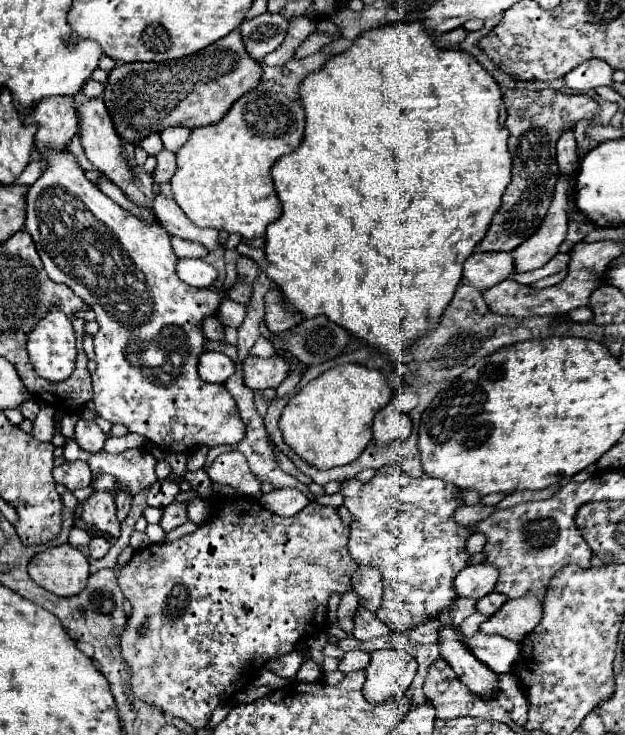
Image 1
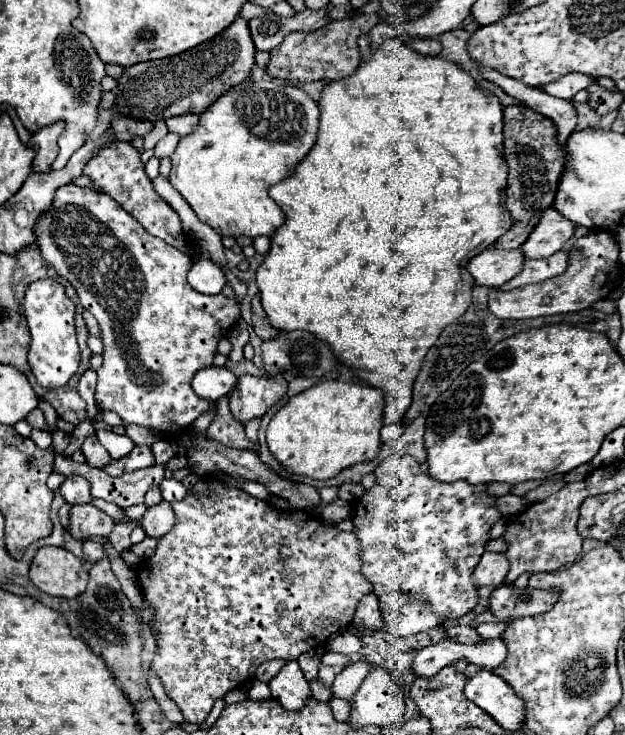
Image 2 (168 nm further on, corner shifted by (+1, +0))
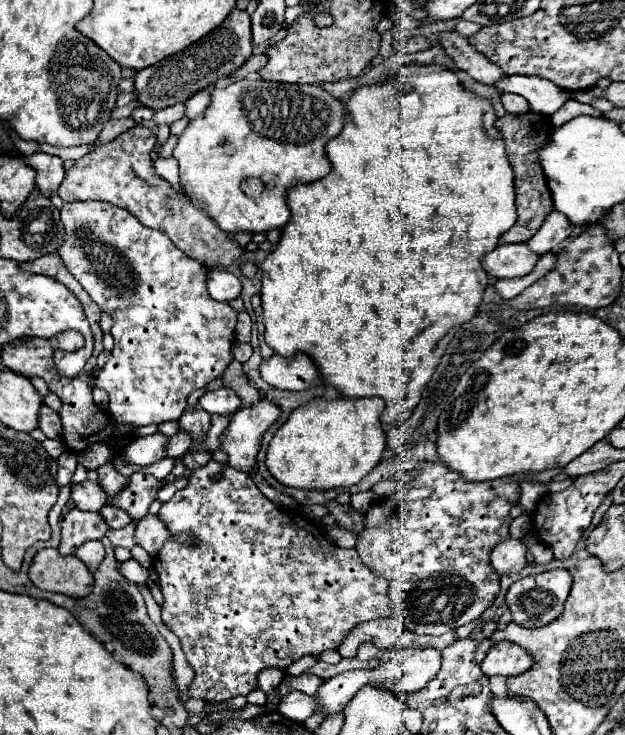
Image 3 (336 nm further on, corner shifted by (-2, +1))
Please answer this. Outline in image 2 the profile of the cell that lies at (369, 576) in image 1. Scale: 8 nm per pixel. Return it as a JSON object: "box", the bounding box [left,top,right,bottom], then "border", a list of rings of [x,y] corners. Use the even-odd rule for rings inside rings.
{"box":[353,592,383,630],"border":[[[369,592],[359,600],[353,626],[365,626],[365,628],[377,628],[377,630],[383,628],[383,618],[379,614],[379,598],[375,596],[375,592]]]}

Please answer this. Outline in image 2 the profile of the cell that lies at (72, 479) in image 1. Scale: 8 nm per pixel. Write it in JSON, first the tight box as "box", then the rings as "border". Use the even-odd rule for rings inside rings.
{"box":[59,474,91,504],"border":[[[77,474],[67,476],[59,490],[61,490],[61,496],[65,498],[65,502],[69,502],[69,504],[85,504],[91,500],[89,482]]]}

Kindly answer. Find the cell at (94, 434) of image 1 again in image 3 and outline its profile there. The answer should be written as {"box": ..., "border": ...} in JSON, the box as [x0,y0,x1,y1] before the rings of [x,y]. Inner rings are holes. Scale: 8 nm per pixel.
{"box":[98,463,130,497],"border":[[[106,463],[106,465],[98,467],[98,483],[102,485],[102,489],[106,491],[108,497],[116,497],[118,493],[122,493],[128,487],[130,479],[124,477],[124,475],[120,475],[114,469],[112,463]]]}

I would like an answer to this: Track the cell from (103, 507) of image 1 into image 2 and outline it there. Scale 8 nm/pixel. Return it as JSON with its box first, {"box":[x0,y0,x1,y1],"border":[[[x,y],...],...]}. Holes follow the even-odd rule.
{"box":[71,504,115,538],"border":[[[75,504],[71,508],[71,534],[75,538],[85,536],[109,536],[115,528],[115,522],[93,504]]]}

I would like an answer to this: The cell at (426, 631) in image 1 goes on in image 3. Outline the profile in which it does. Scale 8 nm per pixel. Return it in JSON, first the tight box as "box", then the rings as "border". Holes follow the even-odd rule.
{"box":[480,641,536,677],"border":[[[500,641],[498,645],[494,645],[486,659],[480,663],[482,671],[486,677],[494,677],[494,675],[522,675],[526,671],[530,671],[536,665],[534,657],[522,649],[520,645],[514,645],[510,641]]]}

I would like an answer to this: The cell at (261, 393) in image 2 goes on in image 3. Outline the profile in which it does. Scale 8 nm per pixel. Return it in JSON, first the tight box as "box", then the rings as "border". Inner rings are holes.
{"box":[220,399,280,473],"border":[[[262,399],[252,407],[244,407],[232,415],[230,425],[220,435],[222,449],[228,455],[228,465],[250,473],[256,465],[256,453],[264,433],[278,417],[280,409],[276,409],[276,405],[272,405],[268,399]]]}

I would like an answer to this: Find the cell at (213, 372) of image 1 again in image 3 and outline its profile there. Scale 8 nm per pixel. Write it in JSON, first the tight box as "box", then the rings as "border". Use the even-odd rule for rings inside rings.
{"box":[200,387,242,415],"border":[[[220,387],[216,391],[208,391],[200,397],[200,405],[204,411],[212,413],[212,415],[234,415],[240,407],[242,407],[242,401],[240,397],[228,389],[228,387]]]}

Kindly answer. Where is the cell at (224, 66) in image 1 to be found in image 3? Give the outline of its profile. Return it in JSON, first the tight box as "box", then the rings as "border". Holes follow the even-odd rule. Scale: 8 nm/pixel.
{"box":[136,9,252,109],"border":[[[232,9],[232,13],[224,19],[220,27],[210,31],[206,37],[186,47],[184,51],[162,59],[160,63],[146,67],[136,73],[136,95],[142,105],[152,109],[166,109],[174,103],[186,101],[196,91],[214,85],[224,75],[232,75],[246,59],[252,55],[252,33],[250,33],[250,15],[240,9]]]}

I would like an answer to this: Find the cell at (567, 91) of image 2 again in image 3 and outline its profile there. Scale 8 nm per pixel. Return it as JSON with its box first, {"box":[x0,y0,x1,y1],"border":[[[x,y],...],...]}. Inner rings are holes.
{"box":[494,75,570,115],"border":[[[512,75],[512,77],[500,79],[498,83],[494,83],[494,87],[500,93],[514,93],[524,97],[528,101],[530,111],[542,113],[542,115],[556,113],[570,99],[570,91],[556,89],[556,85],[540,77]]]}

